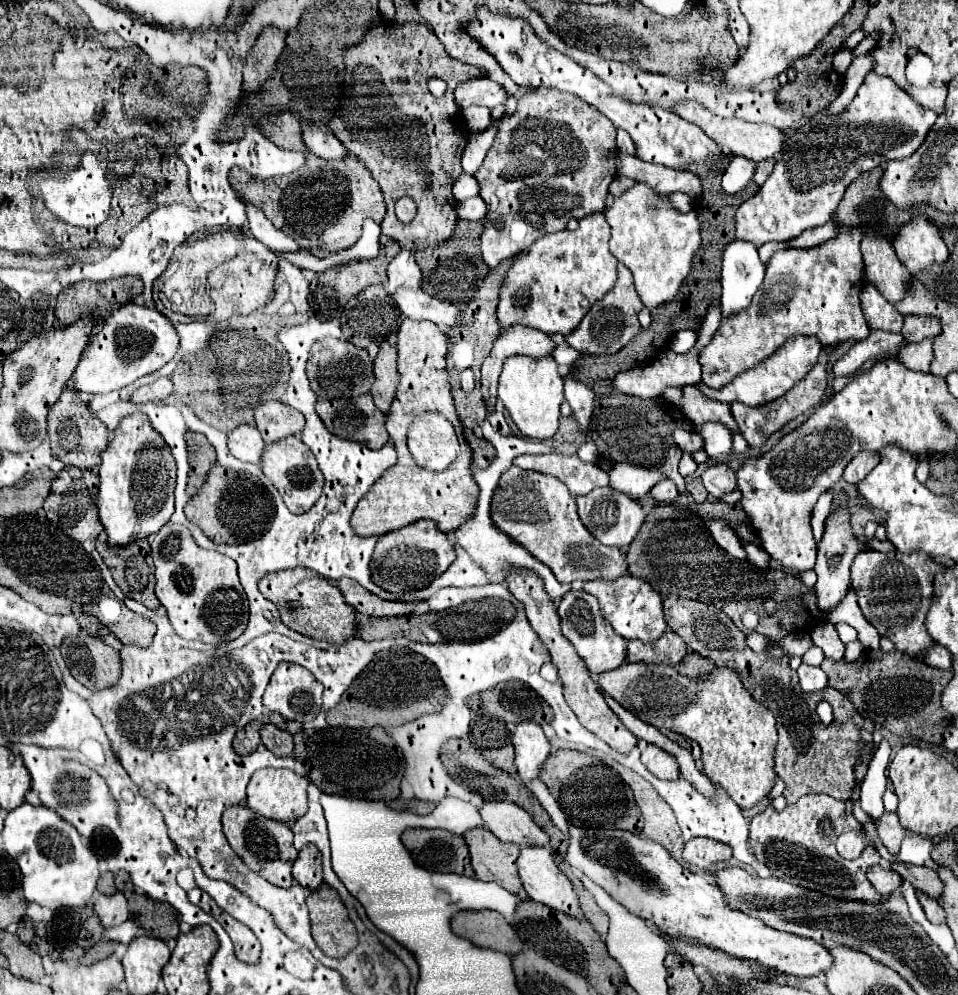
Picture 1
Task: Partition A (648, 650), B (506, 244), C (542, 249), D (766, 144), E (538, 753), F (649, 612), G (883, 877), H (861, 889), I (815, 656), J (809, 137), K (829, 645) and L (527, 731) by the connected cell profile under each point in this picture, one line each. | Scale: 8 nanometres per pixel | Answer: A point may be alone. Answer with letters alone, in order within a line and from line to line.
A
B
C
D
E L
F
G
H
I
J
K

